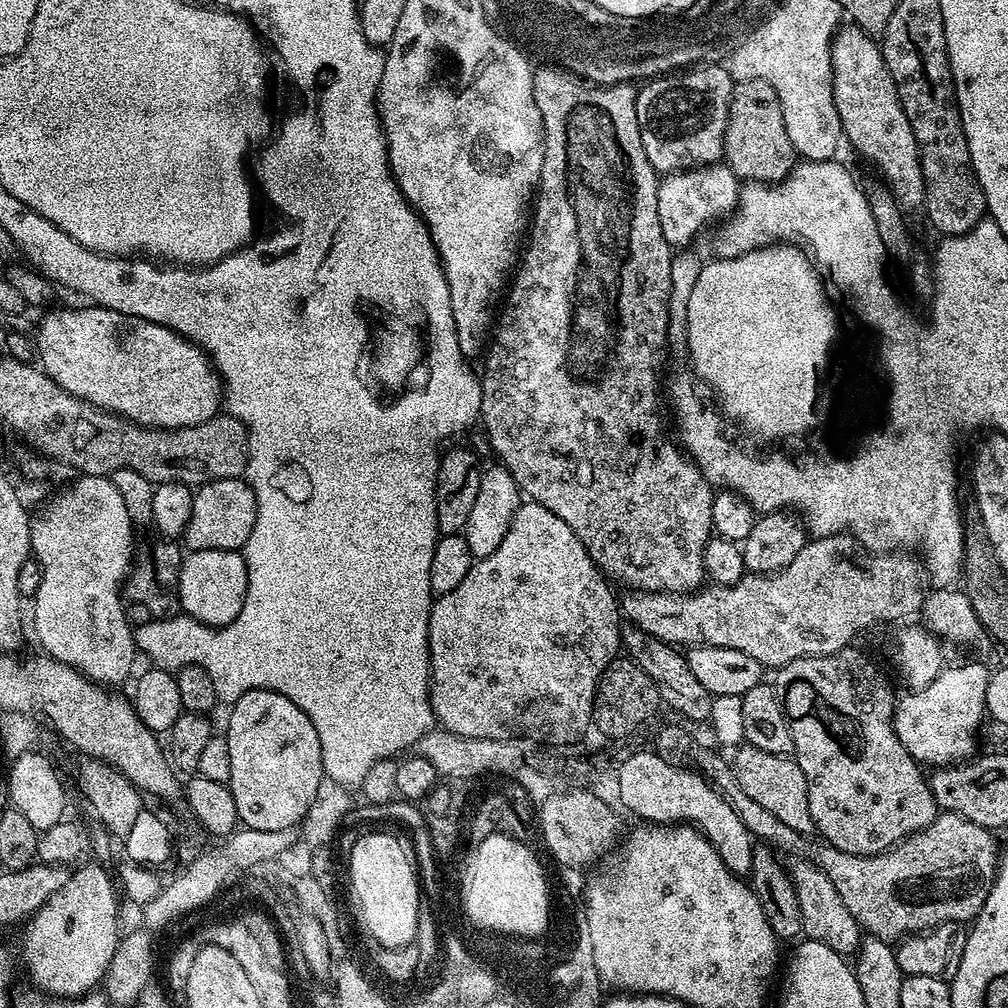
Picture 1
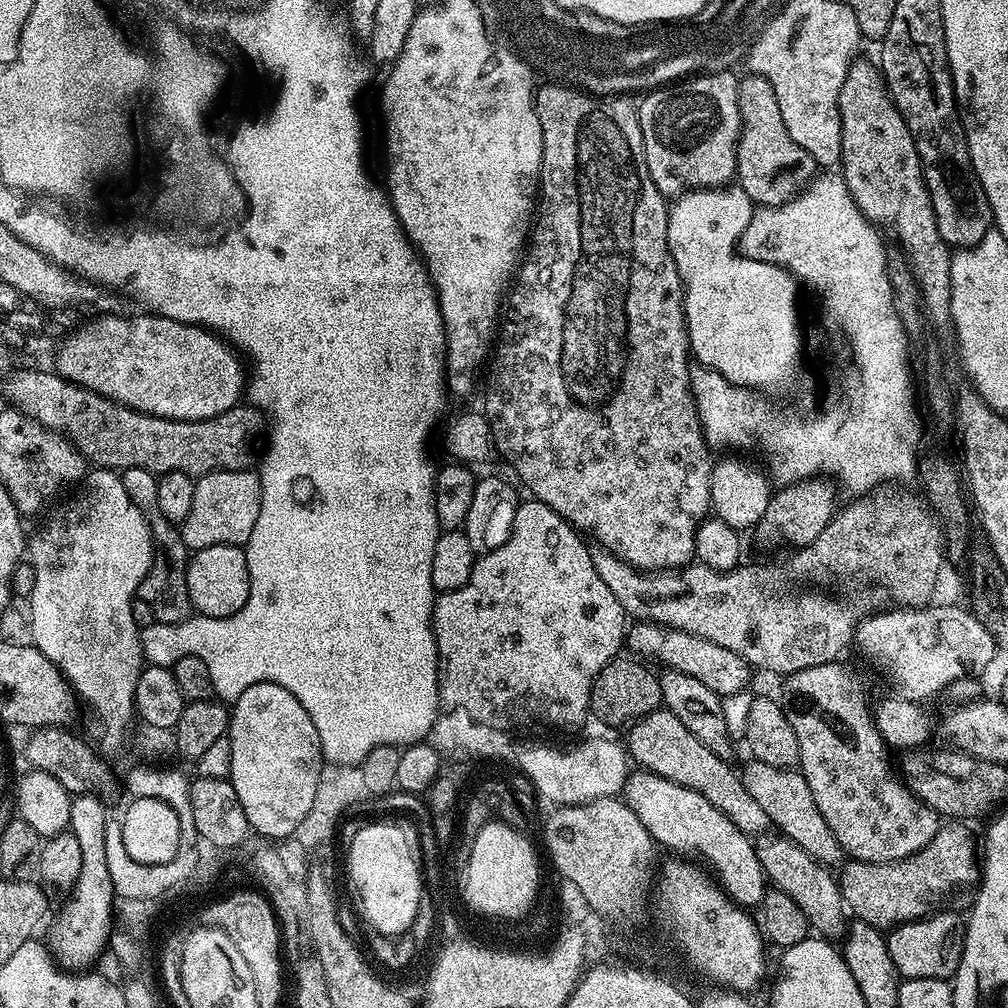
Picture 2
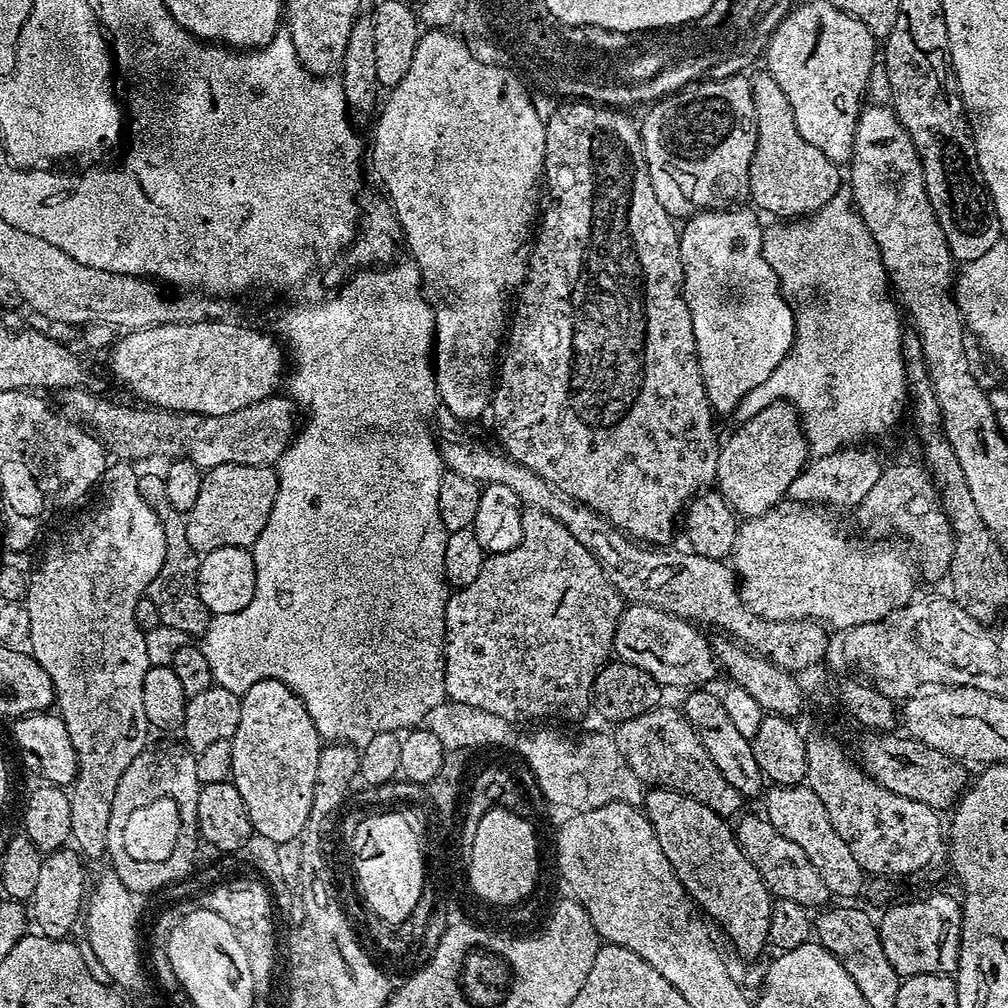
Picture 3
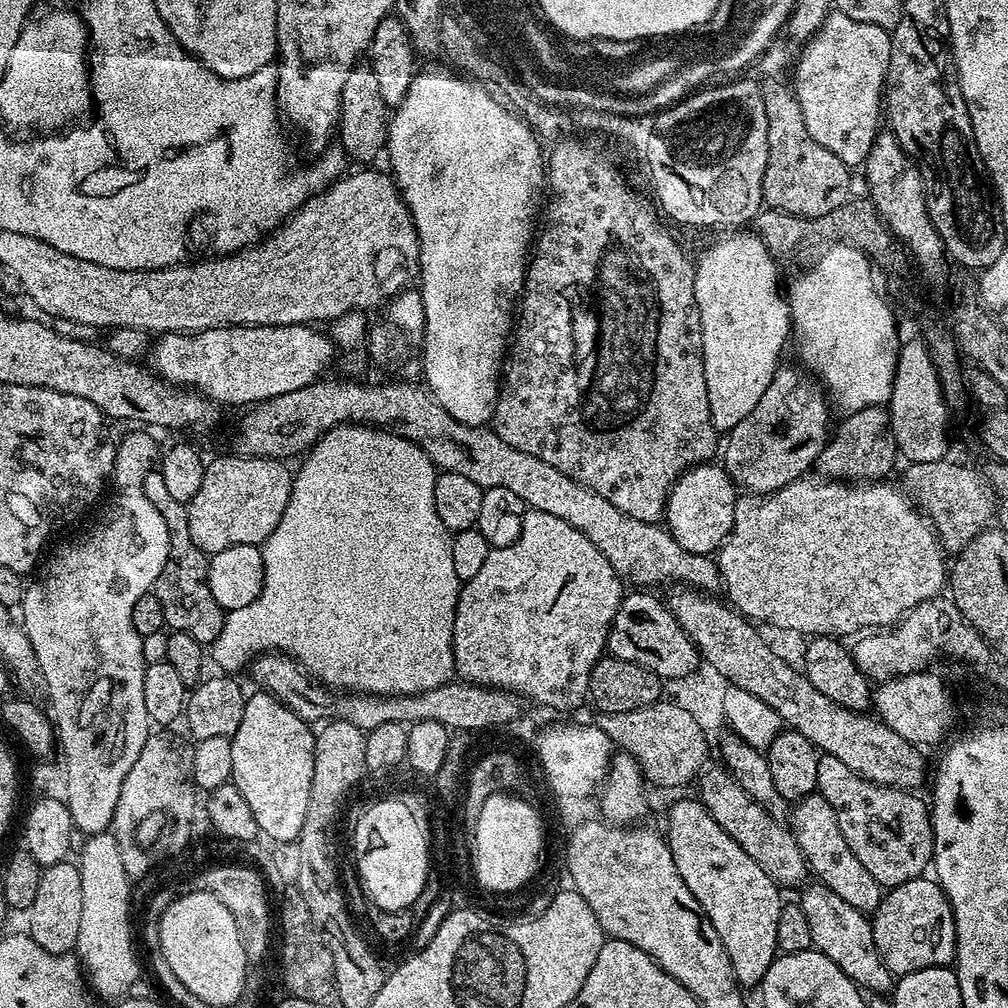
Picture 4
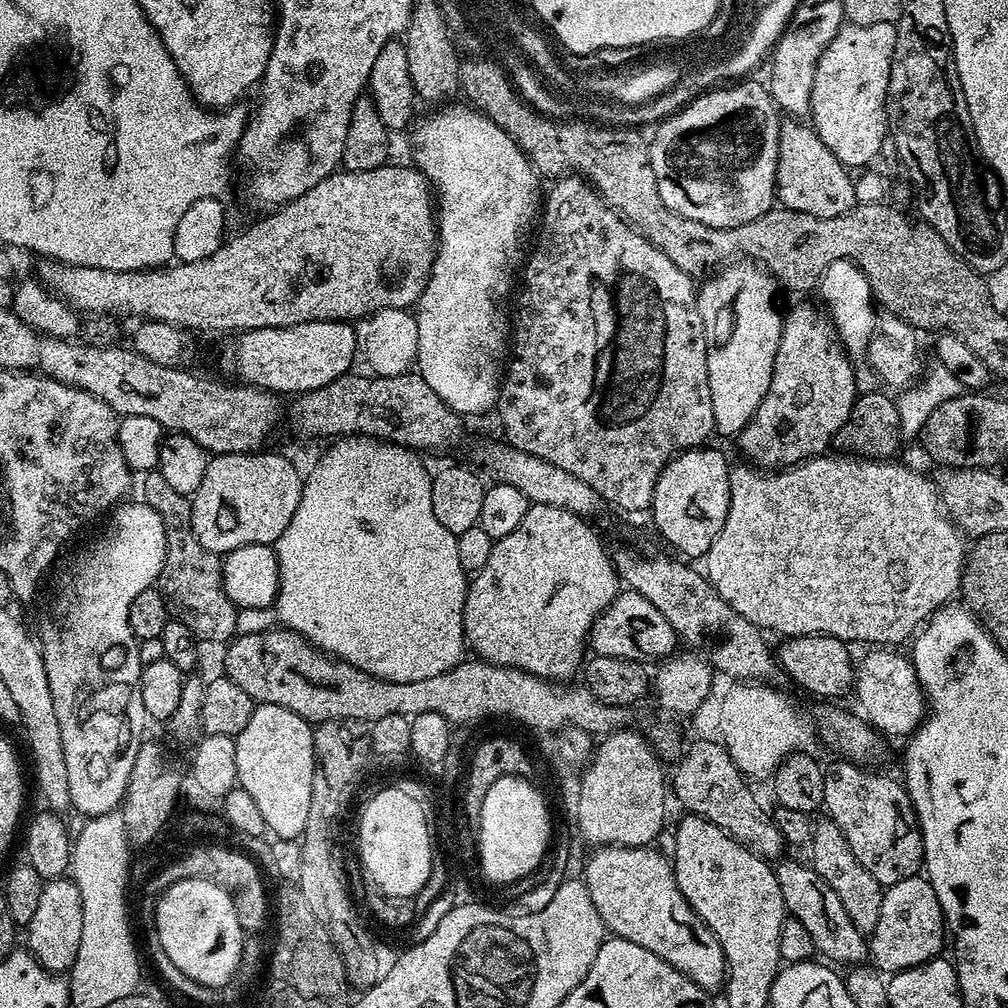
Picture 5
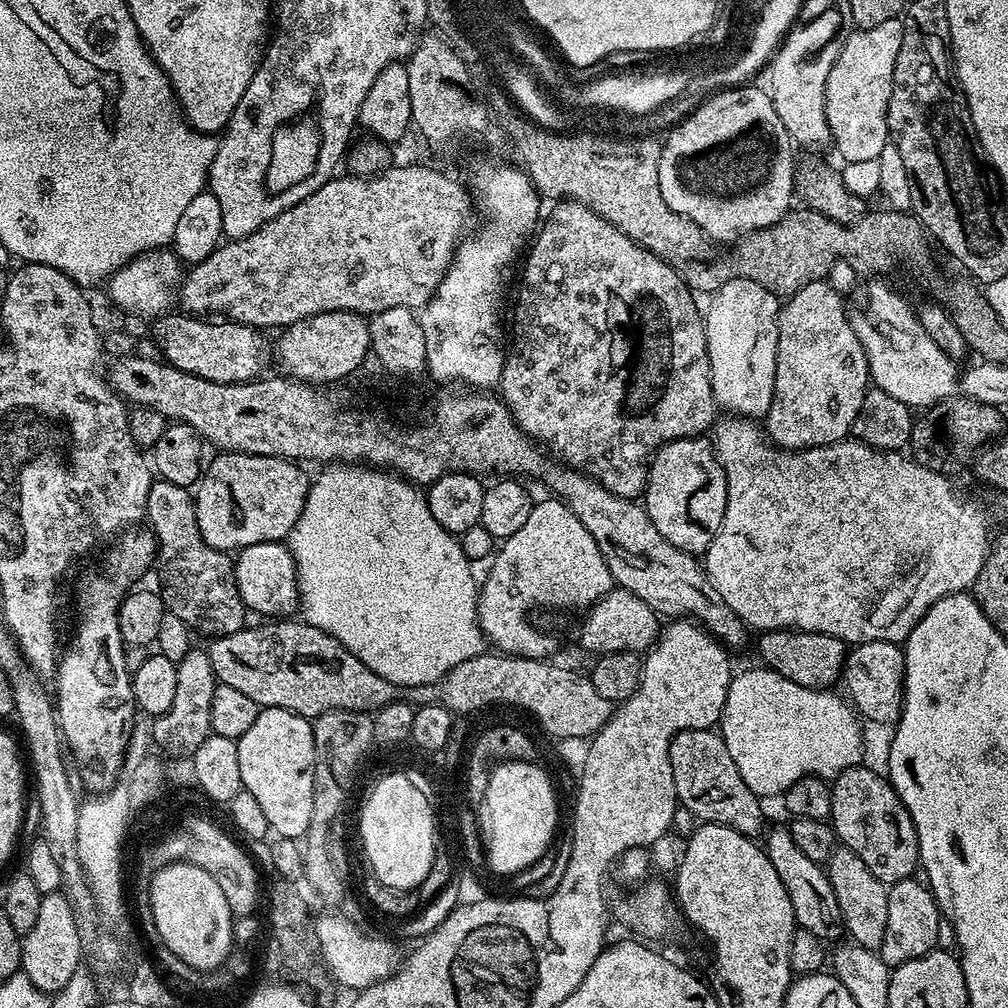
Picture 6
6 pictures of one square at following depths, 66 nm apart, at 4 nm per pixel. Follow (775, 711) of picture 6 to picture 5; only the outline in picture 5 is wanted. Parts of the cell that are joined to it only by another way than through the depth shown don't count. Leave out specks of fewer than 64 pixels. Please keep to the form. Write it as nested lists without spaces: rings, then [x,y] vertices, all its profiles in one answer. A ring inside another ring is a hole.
[[[736,682],[731,687],[720,704],[719,735],[730,758],[736,763],[736,769],[745,777],[767,781],[775,777],[776,769],[786,757],[804,754],[811,749],[808,747],[812,740],[814,744],[813,729],[810,724],[808,729],[803,714],[792,705],[786,693],[764,682]]]

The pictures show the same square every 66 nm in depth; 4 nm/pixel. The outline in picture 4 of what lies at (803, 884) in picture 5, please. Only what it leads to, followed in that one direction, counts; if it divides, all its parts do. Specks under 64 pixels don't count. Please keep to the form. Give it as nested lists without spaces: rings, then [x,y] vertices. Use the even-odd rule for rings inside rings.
[[[809,883],[804,890],[805,892],[798,897],[798,903],[802,914],[806,914],[806,922],[810,925],[812,948],[826,954],[826,958],[830,958],[830,962],[834,962],[834,966],[838,966],[838,970],[842,970],[842,974],[849,976],[865,993],[891,993],[894,977],[886,962],[882,962],[878,946],[874,946],[871,919],[854,906],[850,906],[850,902],[842,902],[842,898],[834,894],[834,890],[822,883]]]

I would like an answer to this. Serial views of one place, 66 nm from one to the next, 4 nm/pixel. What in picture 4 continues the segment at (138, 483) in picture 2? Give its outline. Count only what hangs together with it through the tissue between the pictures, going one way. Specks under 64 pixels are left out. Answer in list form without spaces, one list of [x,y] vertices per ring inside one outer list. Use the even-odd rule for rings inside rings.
[[[153,470],[146,474],[144,493],[158,509],[158,514],[166,518],[166,530],[170,534],[168,561],[166,566],[162,566],[162,574],[158,574],[154,589],[158,602],[162,602],[164,623],[171,631],[190,634],[190,638],[194,638],[199,644],[210,646],[222,634],[226,613],[218,606],[218,602],[214,600],[214,594],[210,592],[209,553],[194,546],[194,538],[190,538],[188,509],[185,504],[178,502],[178,498],[170,495],[170,489],[166,487],[160,471]]]

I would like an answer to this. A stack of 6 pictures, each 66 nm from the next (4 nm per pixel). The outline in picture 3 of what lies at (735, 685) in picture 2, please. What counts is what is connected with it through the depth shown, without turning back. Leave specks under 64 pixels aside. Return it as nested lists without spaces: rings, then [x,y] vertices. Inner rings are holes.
[[[629,603],[620,616],[614,634],[612,651],[627,664],[646,670],[662,686],[691,689],[704,686],[718,673],[718,661],[713,641],[707,640],[693,621],[670,614],[649,604]]]

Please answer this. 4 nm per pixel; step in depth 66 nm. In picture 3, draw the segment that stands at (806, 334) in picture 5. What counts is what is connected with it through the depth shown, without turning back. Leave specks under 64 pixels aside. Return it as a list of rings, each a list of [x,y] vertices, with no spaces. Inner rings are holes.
[[[777,398],[747,417],[749,420],[721,443],[714,481],[725,502],[740,518],[761,516],[787,497],[790,484],[810,460],[799,411]]]

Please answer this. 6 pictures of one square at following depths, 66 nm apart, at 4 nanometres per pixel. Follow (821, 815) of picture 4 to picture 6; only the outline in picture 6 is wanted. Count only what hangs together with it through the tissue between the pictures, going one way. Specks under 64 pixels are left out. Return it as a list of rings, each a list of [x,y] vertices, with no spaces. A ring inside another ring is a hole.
[[[837,846],[833,850],[832,857],[827,862],[826,871],[830,886],[834,890],[834,898],[838,898],[845,933],[863,948],[879,950],[882,946],[882,938],[886,934],[889,885],[874,878],[874,874],[870,874],[870,870],[866,870],[866,862],[862,862],[862,858],[858,858],[858,854],[854,854],[843,846]]]

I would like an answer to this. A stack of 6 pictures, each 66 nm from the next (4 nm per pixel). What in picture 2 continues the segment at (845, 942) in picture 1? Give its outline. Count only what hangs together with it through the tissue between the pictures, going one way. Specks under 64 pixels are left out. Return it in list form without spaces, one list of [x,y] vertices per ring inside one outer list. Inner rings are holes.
[[[775,838],[776,840],[765,839],[756,844],[758,862],[762,866],[767,883],[773,889],[782,894],[790,894],[798,906],[802,906],[802,914],[806,914],[809,925],[816,928],[821,937],[837,938],[843,937],[846,932],[846,905],[844,896],[840,892],[840,885],[837,877],[832,876],[827,867],[814,859],[802,846],[798,846],[794,841],[787,838]]]

